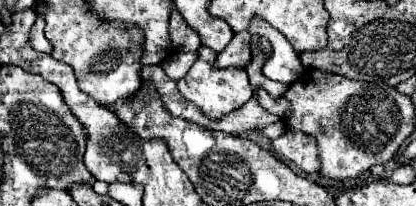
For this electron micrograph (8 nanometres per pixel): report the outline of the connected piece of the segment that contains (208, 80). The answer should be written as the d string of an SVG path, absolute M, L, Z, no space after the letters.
M202 45L198 49L196 63L186 73L186 77L182 77L178 81L178 89L184 95L184 99L188 99L190 103L200 107L208 119L220 119L226 113L240 109L254 95L244 69L214 69L214 61L216 61L216 53L210 51L206 45Z

